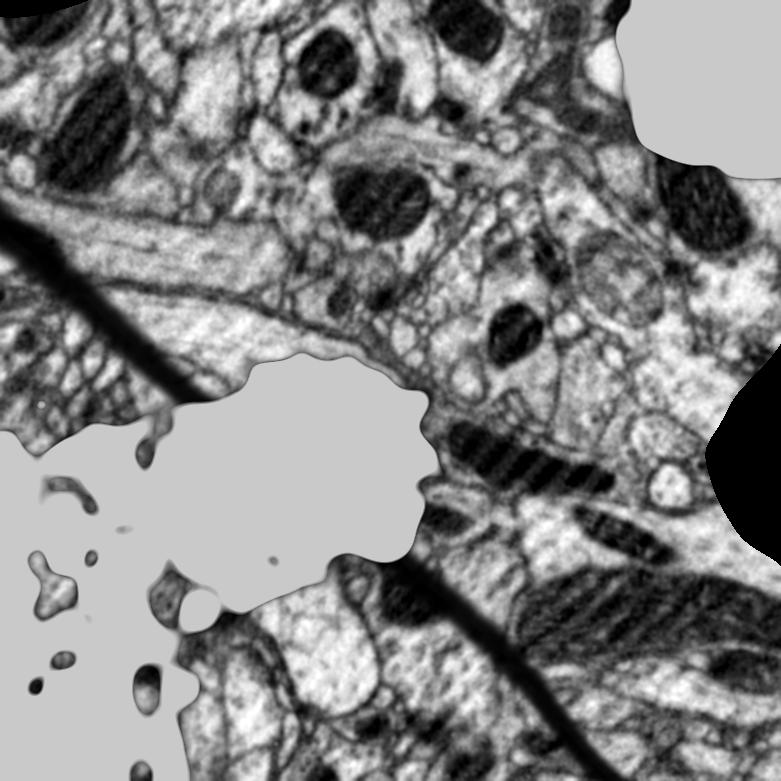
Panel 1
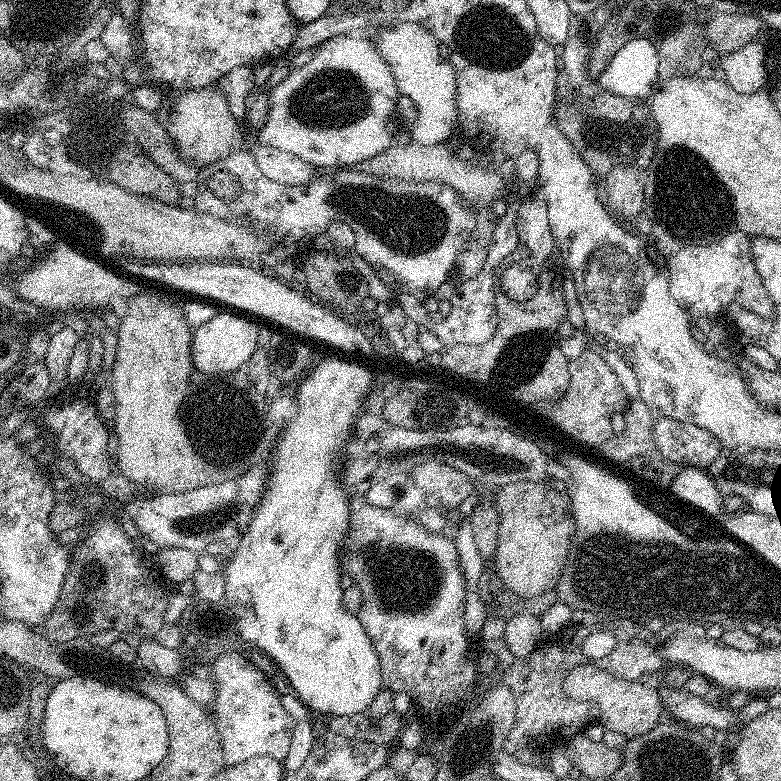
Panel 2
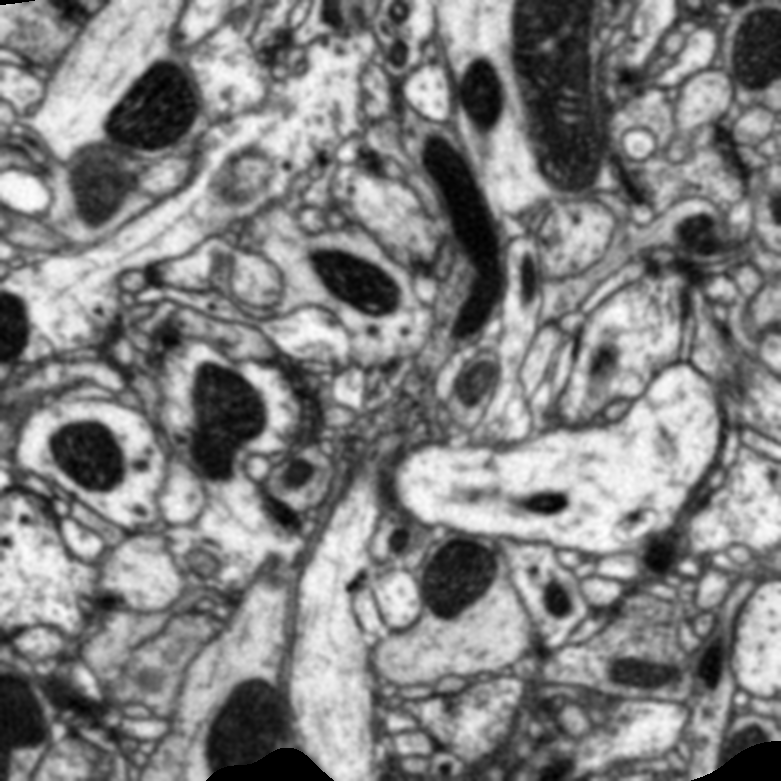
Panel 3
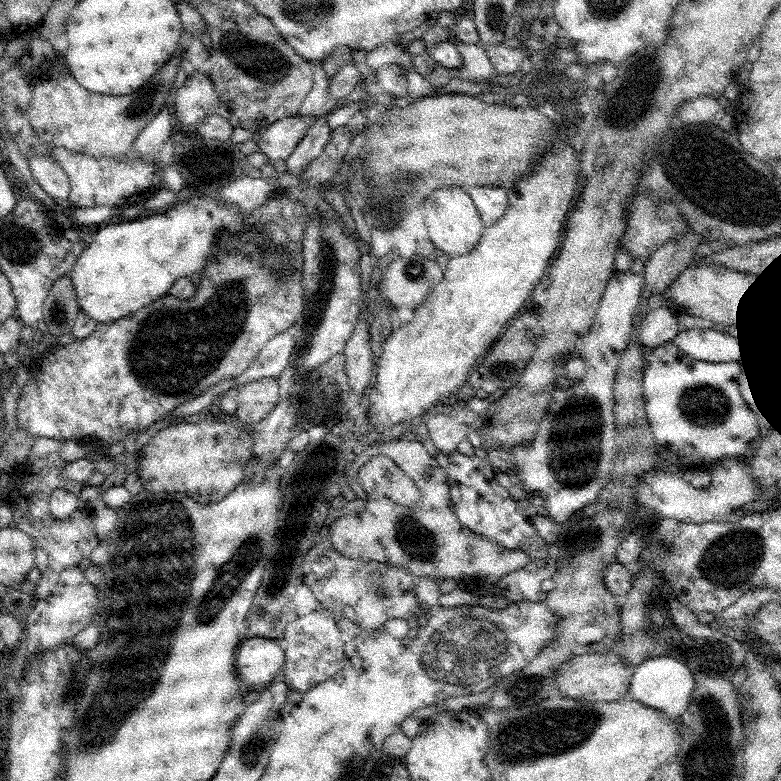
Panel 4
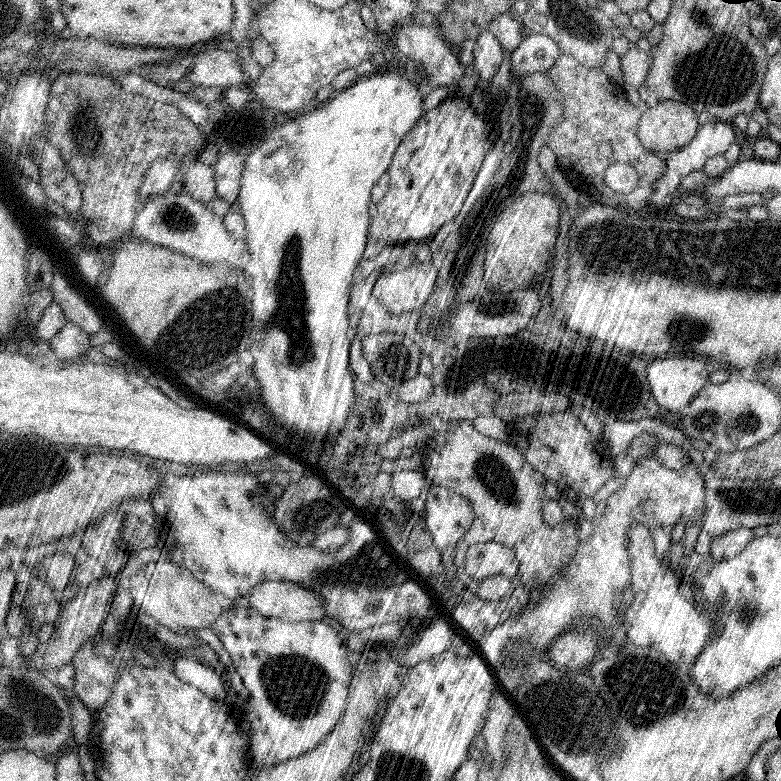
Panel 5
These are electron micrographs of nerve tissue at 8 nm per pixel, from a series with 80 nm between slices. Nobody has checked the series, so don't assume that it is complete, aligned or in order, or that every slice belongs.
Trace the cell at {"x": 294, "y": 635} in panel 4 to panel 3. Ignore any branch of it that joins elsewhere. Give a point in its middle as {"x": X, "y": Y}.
{"x": 376, "y": 88}

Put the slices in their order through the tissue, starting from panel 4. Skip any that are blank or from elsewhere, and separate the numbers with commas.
4, 1, 2, 3, 5

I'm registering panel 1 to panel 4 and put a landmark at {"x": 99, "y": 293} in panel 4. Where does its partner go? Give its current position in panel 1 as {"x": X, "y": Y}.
{"x": 357, "y": 689}

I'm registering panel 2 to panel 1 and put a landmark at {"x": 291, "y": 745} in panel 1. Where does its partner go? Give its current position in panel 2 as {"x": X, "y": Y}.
{"x": 302, "y": 752}

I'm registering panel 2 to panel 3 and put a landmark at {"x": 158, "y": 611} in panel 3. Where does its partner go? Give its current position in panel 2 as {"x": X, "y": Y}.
{"x": 163, "y": 152}

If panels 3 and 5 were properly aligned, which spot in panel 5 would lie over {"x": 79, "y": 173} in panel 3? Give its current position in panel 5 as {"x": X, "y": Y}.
{"x": 569, "y": 738}

